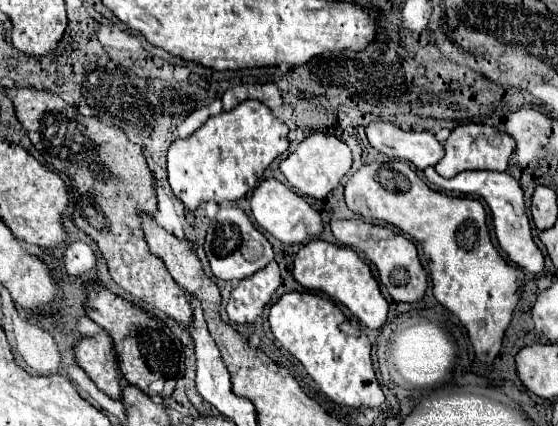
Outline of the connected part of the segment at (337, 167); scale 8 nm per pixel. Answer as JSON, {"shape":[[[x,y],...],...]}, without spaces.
{"shape":[[[315,132],[311,136],[307,136],[303,142],[299,142],[297,150],[291,152],[287,158],[281,160],[279,164],[281,172],[285,174],[287,182],[301,194],[311,196],[311,198],[325,198],[333,188],[337,188],[337,184],[341,182],[341,178],[349,172],[351,168],[351,150],[349,146],[339,140],[337,136],[331,134],[321,134]]]}

